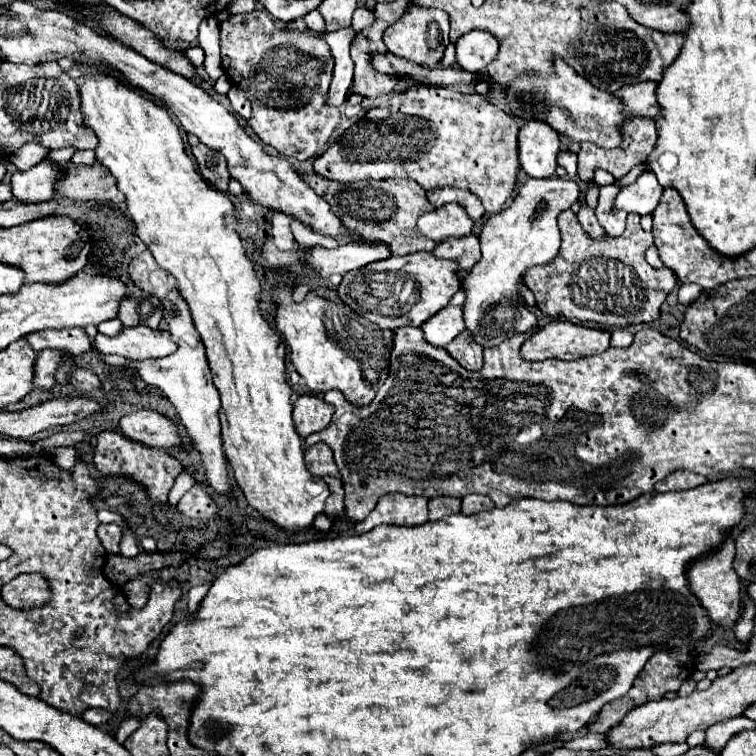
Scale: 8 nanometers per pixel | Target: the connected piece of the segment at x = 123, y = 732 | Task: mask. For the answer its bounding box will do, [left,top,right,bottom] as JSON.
[115,717,140,745]

